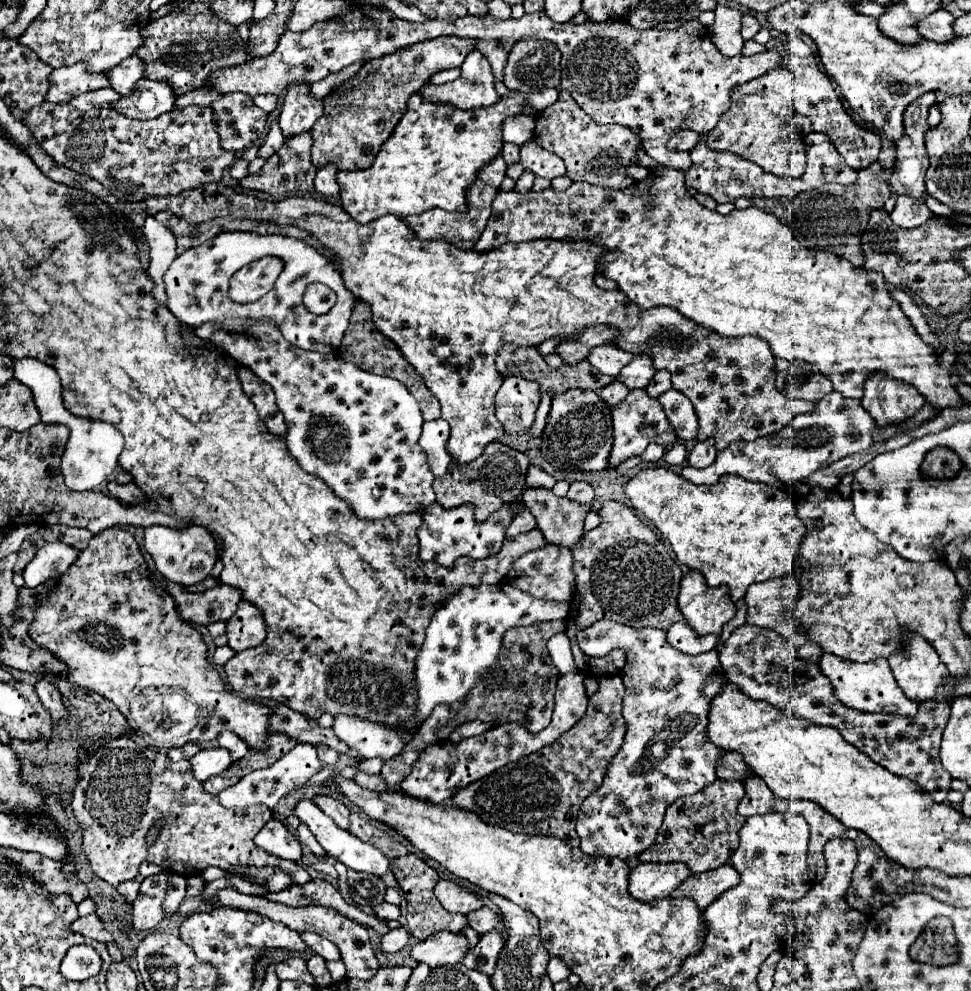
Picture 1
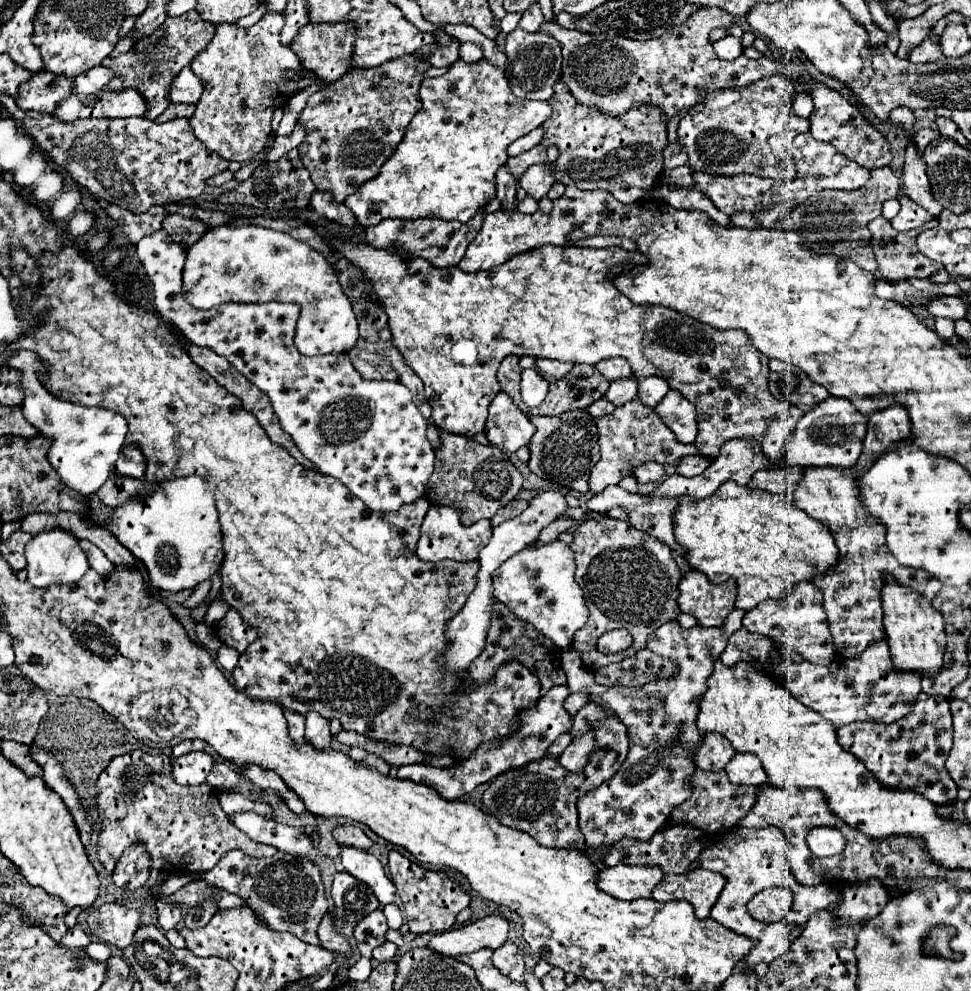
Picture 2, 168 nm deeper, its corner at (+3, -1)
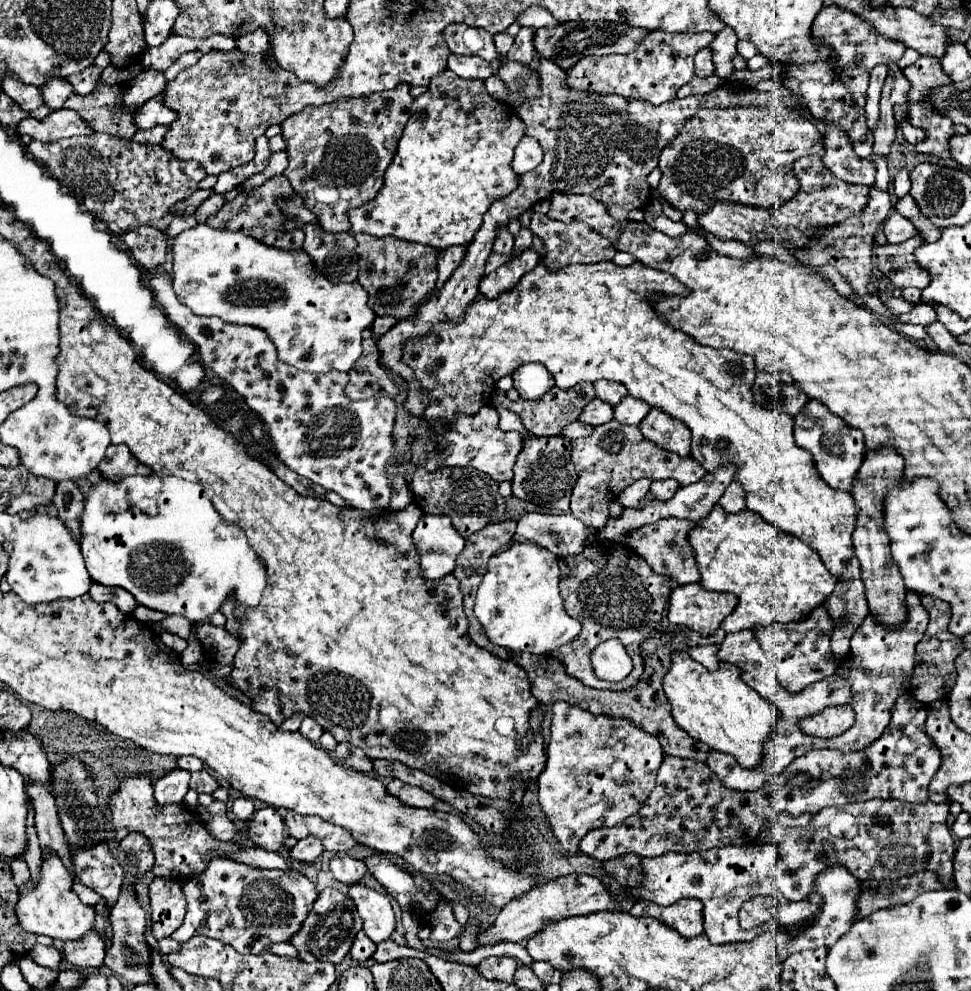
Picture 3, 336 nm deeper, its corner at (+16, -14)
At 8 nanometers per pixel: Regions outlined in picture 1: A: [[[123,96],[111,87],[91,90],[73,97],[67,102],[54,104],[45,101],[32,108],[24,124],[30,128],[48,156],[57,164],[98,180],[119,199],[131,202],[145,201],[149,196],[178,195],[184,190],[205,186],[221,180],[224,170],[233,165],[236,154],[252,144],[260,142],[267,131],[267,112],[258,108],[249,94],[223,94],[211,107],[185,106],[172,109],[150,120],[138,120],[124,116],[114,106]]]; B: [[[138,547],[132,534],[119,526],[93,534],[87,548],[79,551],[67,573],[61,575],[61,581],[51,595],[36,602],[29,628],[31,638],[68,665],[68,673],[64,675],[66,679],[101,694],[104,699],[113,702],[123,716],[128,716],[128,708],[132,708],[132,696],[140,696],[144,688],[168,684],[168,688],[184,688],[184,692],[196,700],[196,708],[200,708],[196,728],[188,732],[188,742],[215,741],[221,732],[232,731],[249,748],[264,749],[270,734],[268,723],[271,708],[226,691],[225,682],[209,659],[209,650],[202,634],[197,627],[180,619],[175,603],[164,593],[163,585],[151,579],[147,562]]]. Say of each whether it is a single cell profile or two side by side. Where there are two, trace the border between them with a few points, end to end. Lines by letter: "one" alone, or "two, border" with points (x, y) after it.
A: two, border (211, 106), (218, 128), (219, 143), (234, 153)
B: one

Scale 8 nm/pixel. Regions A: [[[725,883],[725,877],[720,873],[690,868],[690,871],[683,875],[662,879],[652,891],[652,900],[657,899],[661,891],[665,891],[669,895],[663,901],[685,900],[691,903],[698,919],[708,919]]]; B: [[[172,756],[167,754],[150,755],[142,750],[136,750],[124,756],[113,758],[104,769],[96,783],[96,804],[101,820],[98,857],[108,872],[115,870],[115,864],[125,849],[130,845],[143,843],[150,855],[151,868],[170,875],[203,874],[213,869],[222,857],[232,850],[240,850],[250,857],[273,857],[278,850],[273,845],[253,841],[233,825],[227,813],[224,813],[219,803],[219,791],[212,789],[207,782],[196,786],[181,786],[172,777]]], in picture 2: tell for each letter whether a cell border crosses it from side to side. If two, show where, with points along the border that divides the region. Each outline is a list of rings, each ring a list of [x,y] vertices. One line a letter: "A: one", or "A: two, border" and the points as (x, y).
A: one
B: one

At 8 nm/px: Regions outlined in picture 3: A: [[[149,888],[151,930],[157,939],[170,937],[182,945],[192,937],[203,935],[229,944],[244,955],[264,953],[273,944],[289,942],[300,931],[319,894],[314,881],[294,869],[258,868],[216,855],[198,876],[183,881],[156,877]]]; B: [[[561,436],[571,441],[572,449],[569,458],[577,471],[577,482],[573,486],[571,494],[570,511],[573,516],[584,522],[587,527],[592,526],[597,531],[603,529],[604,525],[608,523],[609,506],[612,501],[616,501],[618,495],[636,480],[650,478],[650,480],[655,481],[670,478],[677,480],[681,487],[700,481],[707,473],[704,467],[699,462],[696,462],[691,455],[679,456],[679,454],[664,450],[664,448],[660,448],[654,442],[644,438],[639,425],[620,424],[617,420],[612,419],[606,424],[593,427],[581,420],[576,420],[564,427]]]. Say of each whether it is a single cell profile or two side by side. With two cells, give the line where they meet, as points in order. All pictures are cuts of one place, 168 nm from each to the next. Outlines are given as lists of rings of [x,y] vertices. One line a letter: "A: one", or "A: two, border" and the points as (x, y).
A: two, border (181, 881), (180, 887), (186, 902), (185, 913), (181, 923), (170, 936)
B: two, border (594, 427), (589, 434), (570, 440)

